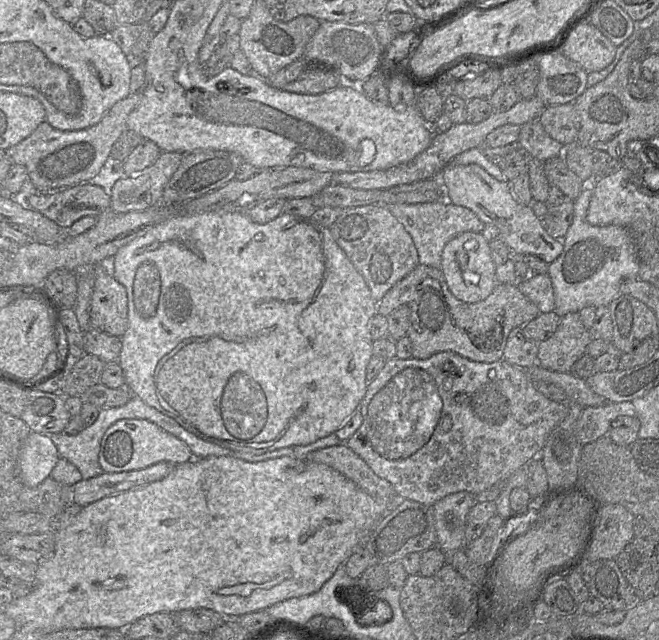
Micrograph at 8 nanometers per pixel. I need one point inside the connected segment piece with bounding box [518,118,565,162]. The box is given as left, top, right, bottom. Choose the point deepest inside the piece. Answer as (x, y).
(533, 138)

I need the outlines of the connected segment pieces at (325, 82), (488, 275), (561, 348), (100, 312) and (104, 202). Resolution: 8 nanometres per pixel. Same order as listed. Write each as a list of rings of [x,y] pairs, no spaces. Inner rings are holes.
[[[299,59],[287,67],[279,70],[269,79],[266,79],[271,86],[274,88],[305,95],[317,95],[331,91],[339,87],[339,74],[336,72],[324,73],[319,72],[313,69],[310,69],[306,66],[307,63],[312,61],[306,61],[305,59]]]
[[[464,232],[450,240],[443,249],[441,270],[452,294],[467,303],[487,298],[496,285],[496,265],[489,242],[478,232]]]
[[[579,312],[567,313],[561,317],[556,331],[546,340],[538,342],[537,364],[545,369],[569,373],[574,363],[585,354],[593,338],[593,331],[585,328]]]
[[[108,263],[94,266],[91,325],[117,337],[122,337],[128,328],[127,292],[111,275]]]
[[[91,182],[48,194],[32,194],[22,201],[61,229],[69,229],[86,216],[98,217],[111,207],[108,190]]]

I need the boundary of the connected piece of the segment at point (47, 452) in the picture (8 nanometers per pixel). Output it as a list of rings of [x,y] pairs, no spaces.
[[[31,431],[19,453],[19,476],[26,488],[35,488],[50,476],[59,453],[45,434]]]

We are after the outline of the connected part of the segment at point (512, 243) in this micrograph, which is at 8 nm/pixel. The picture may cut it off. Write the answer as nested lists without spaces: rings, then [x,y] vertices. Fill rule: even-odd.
[[[477,164],[447,165],[440,172],[439,180],[447,201],[470,209],[484,224],[494,225],[499,229],[500,239],[510,249],[512,256],[533,254],[550,264],[563,252],[563,241],[552,238],[545,231],[531,206],[516,202],[509,182],[498,181]]]

